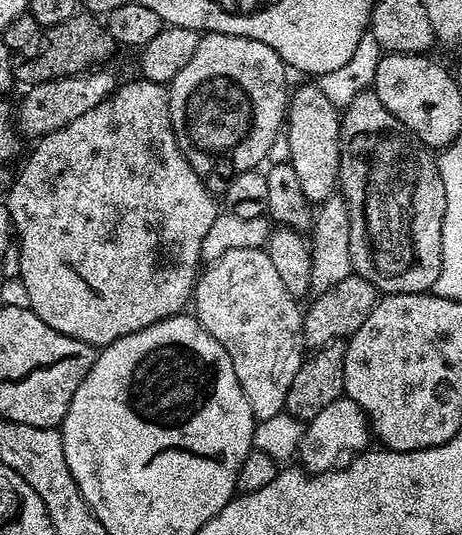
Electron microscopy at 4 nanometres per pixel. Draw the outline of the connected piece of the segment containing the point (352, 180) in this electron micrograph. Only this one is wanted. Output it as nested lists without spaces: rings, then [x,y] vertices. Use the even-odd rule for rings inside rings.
[[[372,92],[362,93],[341,111],[342,155],[340,195],[351,218],[351,264],[353,273],[368,280],[383,295],[425,294],[433,291],[442,267],[442,221],[446,211],[444,180],[427,147]]]

